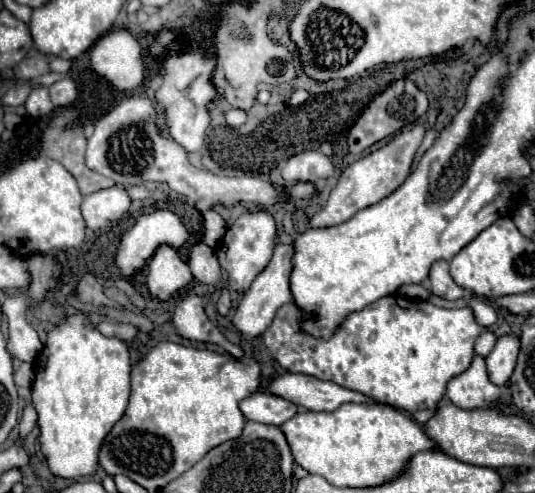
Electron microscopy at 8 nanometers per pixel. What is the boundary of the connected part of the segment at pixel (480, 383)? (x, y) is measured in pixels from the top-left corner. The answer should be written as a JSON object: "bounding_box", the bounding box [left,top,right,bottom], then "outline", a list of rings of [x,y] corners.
{"bounding_box":[447,356,509,410],"outline":[[[475,356],[471,366],[449,380],[447,384],[447,398],[463,408],[463,410],[473,410],[473,408],[487,408],[497,400],[507,400],[509,402],[509,390],[503,386],[495,386],[489,382],[487,368],[485,368],[485,358]]]}

